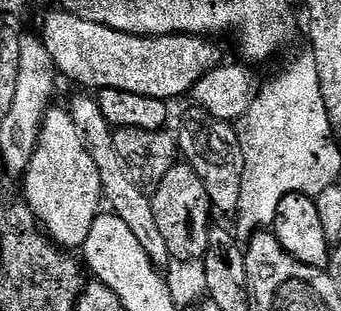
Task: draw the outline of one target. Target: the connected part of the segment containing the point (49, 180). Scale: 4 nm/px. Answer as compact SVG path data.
M54 105L46 111L37 147L31 156L31 164L25 169L23 181L25 181L23 200L31 208L34 219L43 227L44 233L62 248L73 248L69 246L81 248L84 241L87 240L92 222L103 210L101 173L95 168L82 133L77 130L73 117L69 115L68 109L64 105Z

